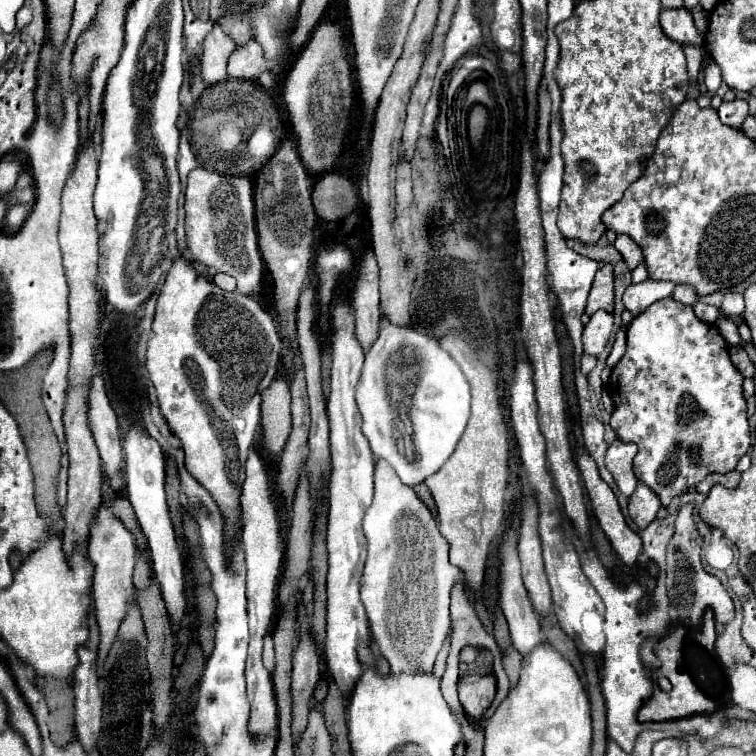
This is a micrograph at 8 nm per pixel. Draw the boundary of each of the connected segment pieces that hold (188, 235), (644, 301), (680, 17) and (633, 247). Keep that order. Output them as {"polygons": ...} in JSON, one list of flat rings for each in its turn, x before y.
{"polygons":[[[195,168,185,190,185,240,191,260,217,268,237,280,237,292,255,296,263,278,263,260,257,248,253,180,249,176,223,176]],[[645,280,645,282,639,282,639,284,629,284,625,288,625,294,623,294,623,304,633,316,637,316,647,306,651,306,653,302,659,302,659,300,671,296,673,290,675,290,673,282]],[[685,8,661,10,659,20,661,20,661,28,665,36,669,36,671,40,685,42,685,44,701,44,701,36,697,34,693,26,693,18,689,10]],[[619,234,617,236,617,240,615,240,615,244,613,244,619,252,621,252,621,256,623,256,623,260,627,262,627,266,633,270,641,260,643,260,643,254,641,254,641,250,639,250,639,246,629,238,629,236,625,236,625,234]]]}

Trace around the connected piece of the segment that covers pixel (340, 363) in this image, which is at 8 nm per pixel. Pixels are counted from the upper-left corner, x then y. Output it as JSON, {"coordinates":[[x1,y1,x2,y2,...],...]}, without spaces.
{"coordinates":[[337,298,331,310,331,350,333,350,333,368,331,368,331,396,327,402,327,414,329,414,329,430,331,430,331,462,333,462,333,476,329,482,329,516,327,516,327,554,329,554,329,570,327,570,327,626,325,626,325,642,323,642,323,658,327,666,327,674,333,678,333,682,339,686,343,700,347,702,351,698,351,692,355,688,355,682,359,682,361,674,367,670,367,664,359,660,359,640,371,640,367,614,363,608,363,602,359,598,361,594,361,572,363,562,367,556,367,538,363,534,363,514,371,506,373,500,373,452,369,448,369,442,365,434,361,432,363,418,359,414,359,406,355,402,355,390,359,386,361,368,363,368,363,350,359,342,355,340,355,318,353,308,347,300]]}

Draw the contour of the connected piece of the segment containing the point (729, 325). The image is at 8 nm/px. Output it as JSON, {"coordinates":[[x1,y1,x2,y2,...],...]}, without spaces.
{"coordinates":[[721,320,721,322,717,322,715,326,719,328,721,336,727,340,729,346,743,346,743,340,741,340,741,336,739,336,739,330,737,330,737,326,735,326,733,322]]}

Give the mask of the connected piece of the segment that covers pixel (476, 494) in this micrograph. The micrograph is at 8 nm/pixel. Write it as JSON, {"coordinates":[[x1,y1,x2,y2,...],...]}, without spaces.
{"coordinates":[[457,336,443,338,441,346,461,366,471,386,471,418,451,458,425,480,425,486,437,504,439,532,451,546,451,564,461,568,467,584,475,590,473,600,477,600,481,596,489,544,501,532,505,522,503,502,507,486,507,428,499,406,497,382,491,378,491,370,485,368,471,348]]}

